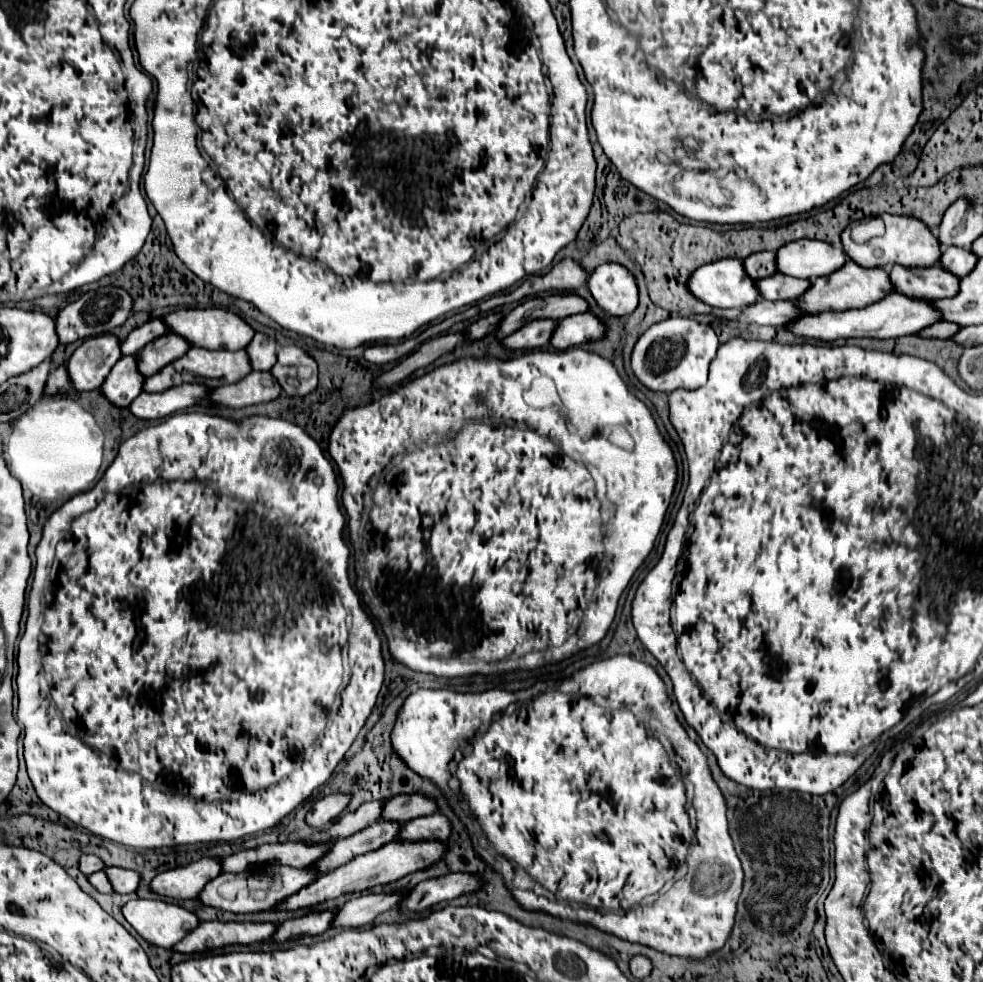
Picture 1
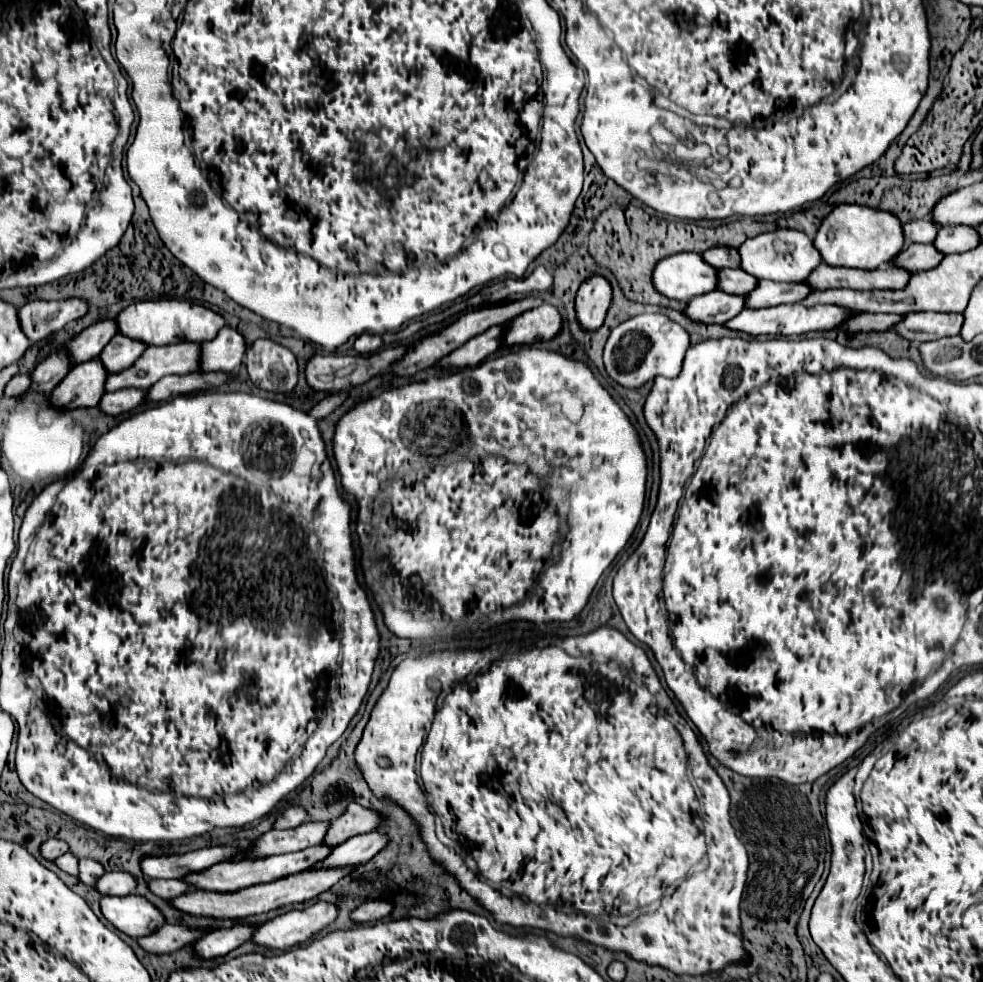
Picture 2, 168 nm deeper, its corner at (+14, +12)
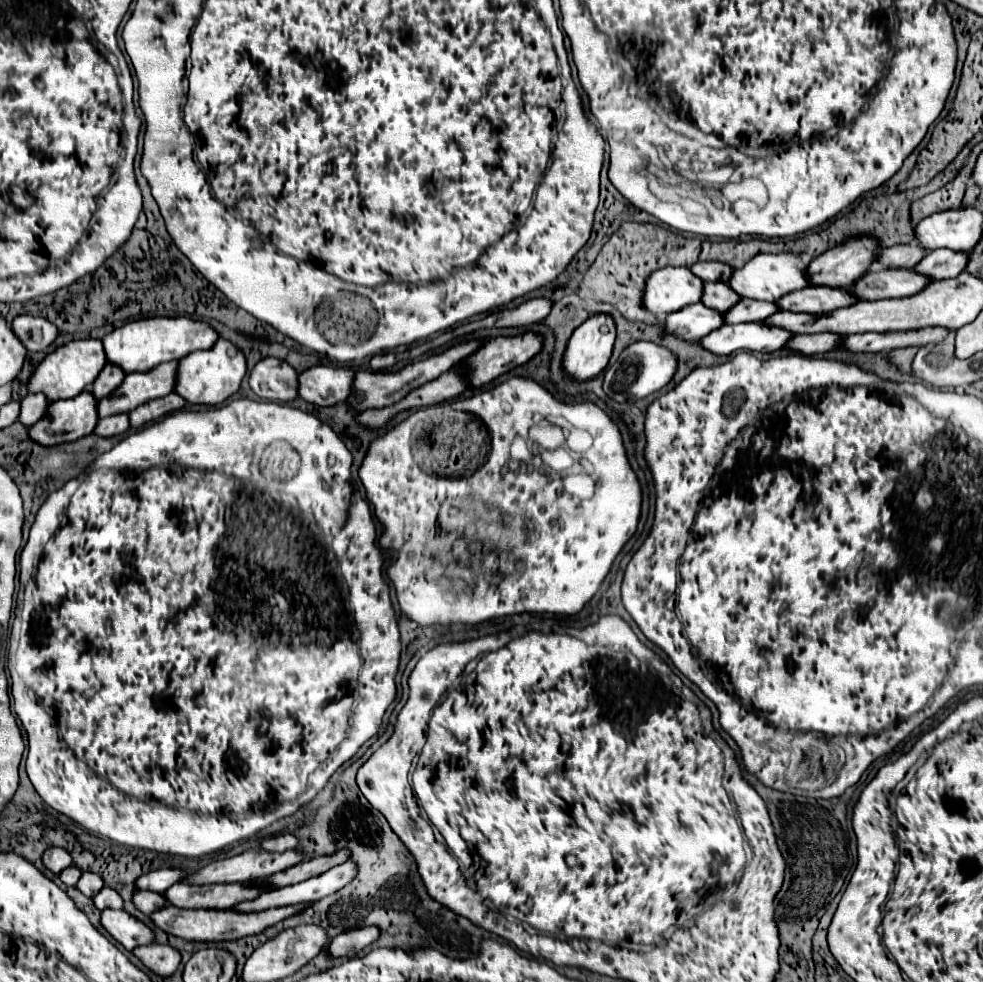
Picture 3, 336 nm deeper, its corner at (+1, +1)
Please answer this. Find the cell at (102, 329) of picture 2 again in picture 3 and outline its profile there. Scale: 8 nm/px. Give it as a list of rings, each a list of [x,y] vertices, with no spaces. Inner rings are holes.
[[[86,339],[86,341],[70,341],[62,347],[58,347],[56,351],[48,353],[38,367],[34,369],[34,373],[28,379],[28,393],[42,393],[46,395],[48,403],[54,403],[58,399],[72,399],[82,391],[88,391],[94,377],[98,377],[98,373],[102,371],[102,367],[106,365],[106,357],[104,357],[104,349],[102,349],[102,341],[98,339]]]

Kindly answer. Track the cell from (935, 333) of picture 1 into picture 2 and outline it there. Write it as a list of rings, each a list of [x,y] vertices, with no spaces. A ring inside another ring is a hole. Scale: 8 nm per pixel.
[[[857,314],[855,318],[849,318],[845,322],[847,332],[857,332],[857,330],[891,330],[897,322],[901,322],[899,314]]]

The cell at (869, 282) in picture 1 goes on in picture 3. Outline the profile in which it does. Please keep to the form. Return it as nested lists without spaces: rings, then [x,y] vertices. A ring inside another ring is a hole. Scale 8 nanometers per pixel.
[[[740,299],[734,309],[728,309],[724,313],[726,323],[746,323],[746,321],[762,321],[776,313],[778,307],[768,301],[756,301],[756,299]]]

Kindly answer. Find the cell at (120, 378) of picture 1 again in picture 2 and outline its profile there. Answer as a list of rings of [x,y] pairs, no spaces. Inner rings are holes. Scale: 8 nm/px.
[[[99,360],[77,364],[51,392],[51,404],[63,410],[97,406],[105,394],[105,376],[109,374]]]

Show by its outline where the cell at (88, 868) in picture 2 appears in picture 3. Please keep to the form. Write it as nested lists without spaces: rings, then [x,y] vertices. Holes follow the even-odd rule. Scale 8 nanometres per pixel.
[[[82,873],[80,881],[76,885],[76,889],[80,893],[84,893],[86,897],[94,897],[94,893],[98,893],[102,887],[104,887],[104,881],[96,873]]]

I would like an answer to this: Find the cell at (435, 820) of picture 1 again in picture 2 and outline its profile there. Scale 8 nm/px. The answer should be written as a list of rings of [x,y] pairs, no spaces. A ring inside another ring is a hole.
[[[381,830],[353,836],[341,846],[337,846],[337,850],[333,850],[325,862],[319,862],[319,868],[321,866],[353,866],[357,862],[359,864],[367,862],[369,858],[373,858],[373,854],[377,854],[377,850],[381,850],[381,846],[385,846],[385,834],[381,834]]]

